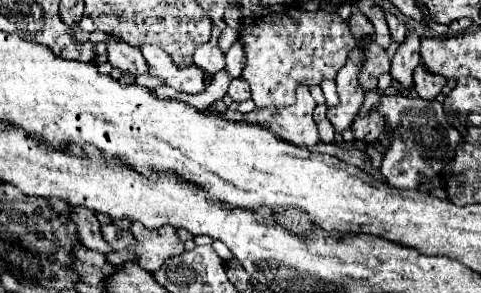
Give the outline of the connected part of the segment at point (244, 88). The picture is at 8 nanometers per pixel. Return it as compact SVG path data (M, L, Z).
M241 77L231 79L231 85L229 85L229 91L227 91L227 93L229 93L231 99L237 101L237 103L241 103L241 101L245 101L245 99L251 97L251 93L249 93L249 83L247 83L245 79L241 79Z

